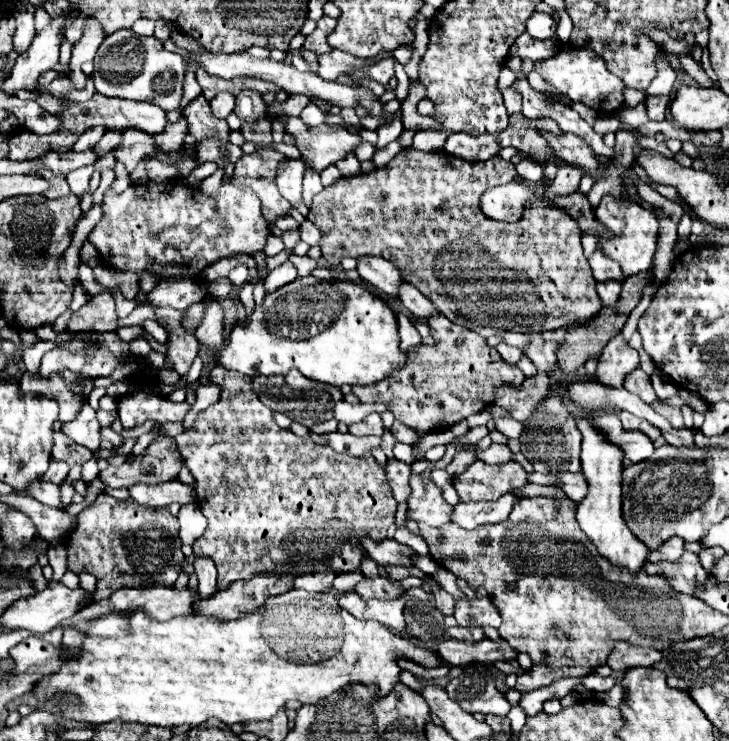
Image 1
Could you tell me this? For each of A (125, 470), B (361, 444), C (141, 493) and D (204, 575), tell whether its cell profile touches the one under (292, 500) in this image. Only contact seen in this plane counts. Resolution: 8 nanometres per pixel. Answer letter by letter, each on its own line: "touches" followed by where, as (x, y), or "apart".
A: touches (179, 451)
B: touches (346, 454)
C: touches (195, 495)
D: touches (208, 558)

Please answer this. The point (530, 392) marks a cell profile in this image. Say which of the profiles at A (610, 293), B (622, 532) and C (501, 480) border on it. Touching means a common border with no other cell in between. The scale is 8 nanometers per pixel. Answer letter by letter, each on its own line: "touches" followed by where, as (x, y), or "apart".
A: apart
B: apart
C: apart

